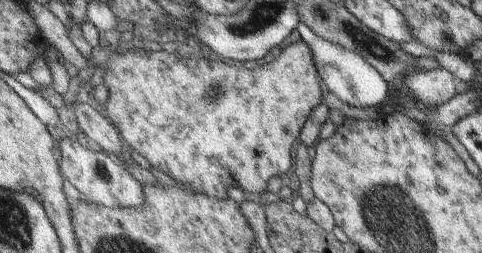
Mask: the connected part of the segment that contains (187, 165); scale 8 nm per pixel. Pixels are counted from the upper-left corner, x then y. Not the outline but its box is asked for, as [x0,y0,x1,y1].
[93,41,321,199]

